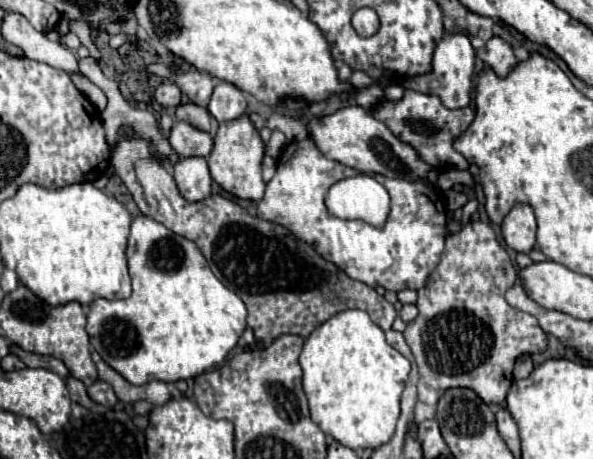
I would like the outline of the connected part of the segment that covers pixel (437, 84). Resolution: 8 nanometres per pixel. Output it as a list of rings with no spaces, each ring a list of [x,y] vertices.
[[[454,33],[454,35],[444,35],[442,41],[434,49],[434,59],[432,59],[432,69],[430,73],[407,78],[402,82],[405,89],[413,89],[422,93],[430,93],[440,97],[440,101],[450,107],[450,109],[460,109],[470,105],[470,91],[472,91],[472,75],[474,75],[474,59],[476,51],[470,45],[468,35],[464,33]]]

